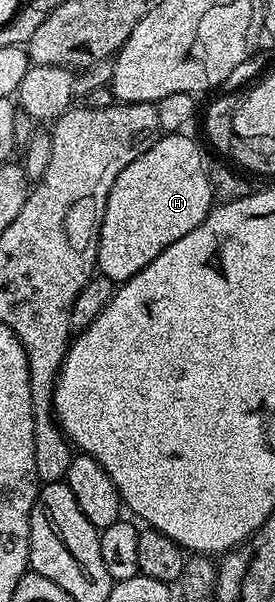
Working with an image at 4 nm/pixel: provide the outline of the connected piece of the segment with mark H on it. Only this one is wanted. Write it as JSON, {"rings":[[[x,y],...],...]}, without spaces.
{"rings":[[[165,134],[147,150],[147,154],[139,154],[119,178],[115,178],[115,186],[111,186],[111,194],[107,194],[107,206],[101,219],[99,242],[97,243],[97,267],[100,275],[111,278],[114,282],[130,280],[143,266],[147,266],[171,242],[179,242],[183,234],[191,234],[199,222],[203,222],[214,207],[213,191],[205,173],[206,157],[201,156],[201,148],[188,134]]]}

